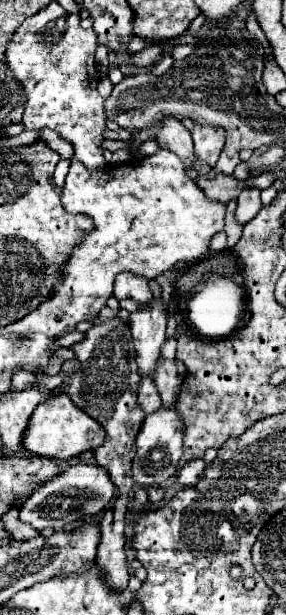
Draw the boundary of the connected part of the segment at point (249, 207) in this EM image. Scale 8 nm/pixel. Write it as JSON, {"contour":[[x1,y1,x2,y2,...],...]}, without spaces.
{"contour":[[245,188,239,198,237,198,237,212,235,218,241,226,245,226,249,220,255,218,255,214,261,210,261,200,259,200,261,190,259,188]]}

